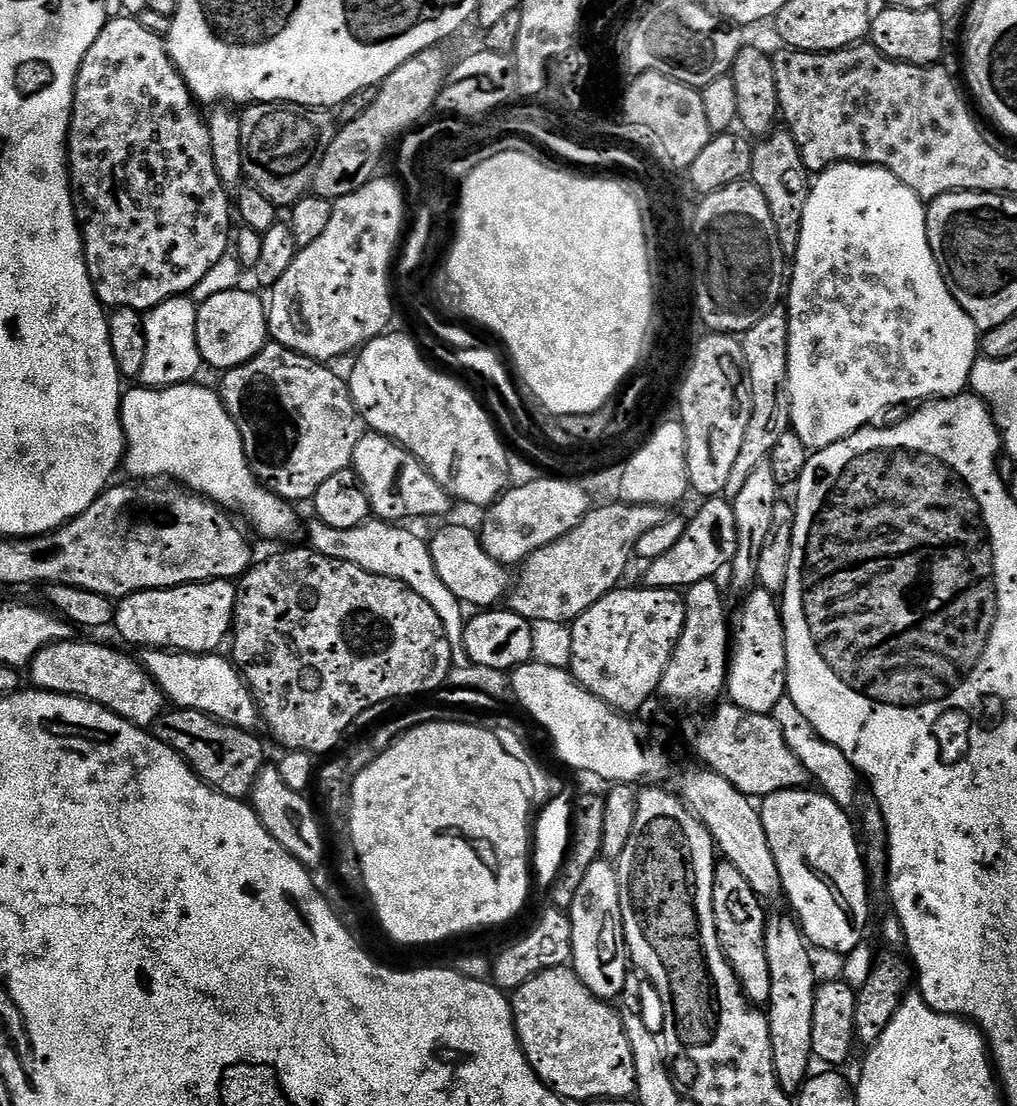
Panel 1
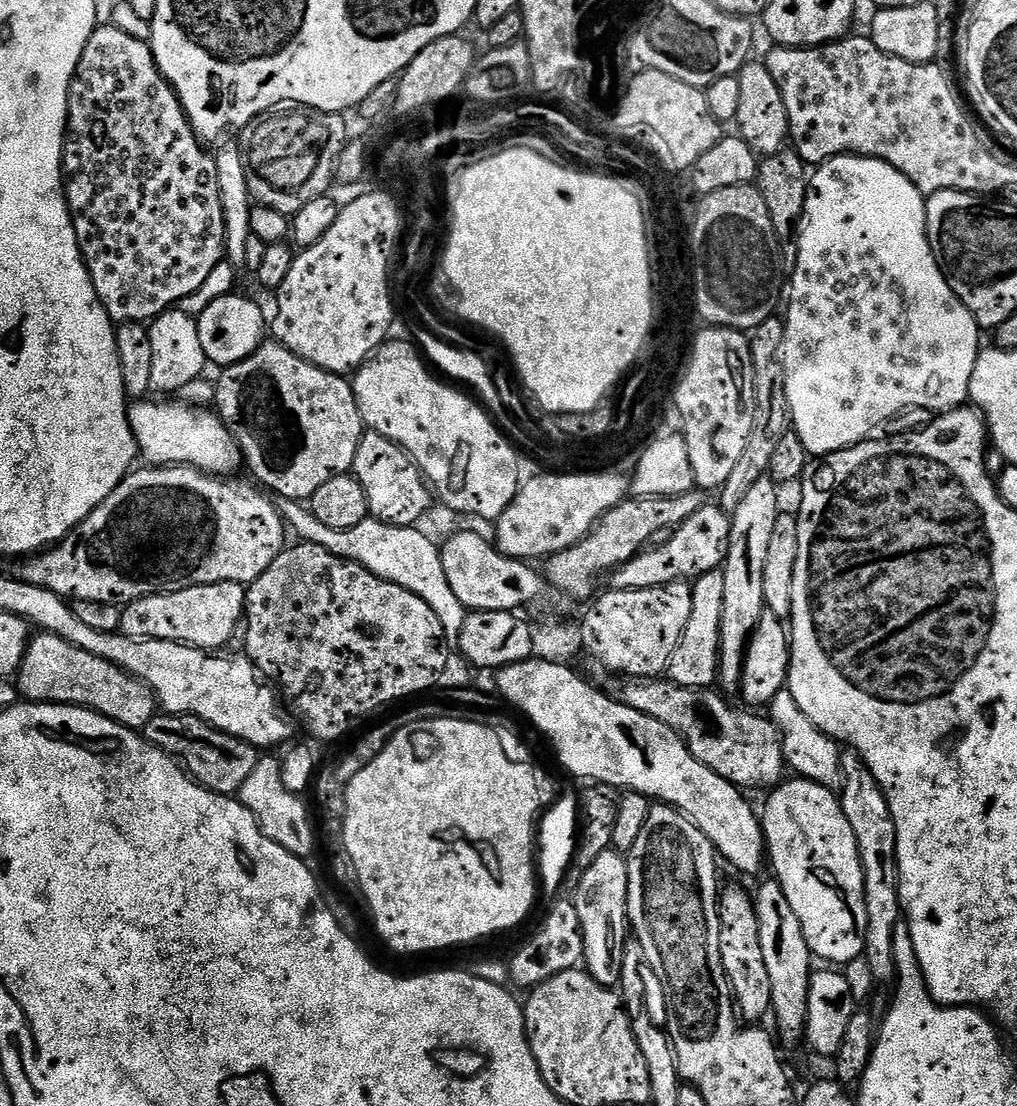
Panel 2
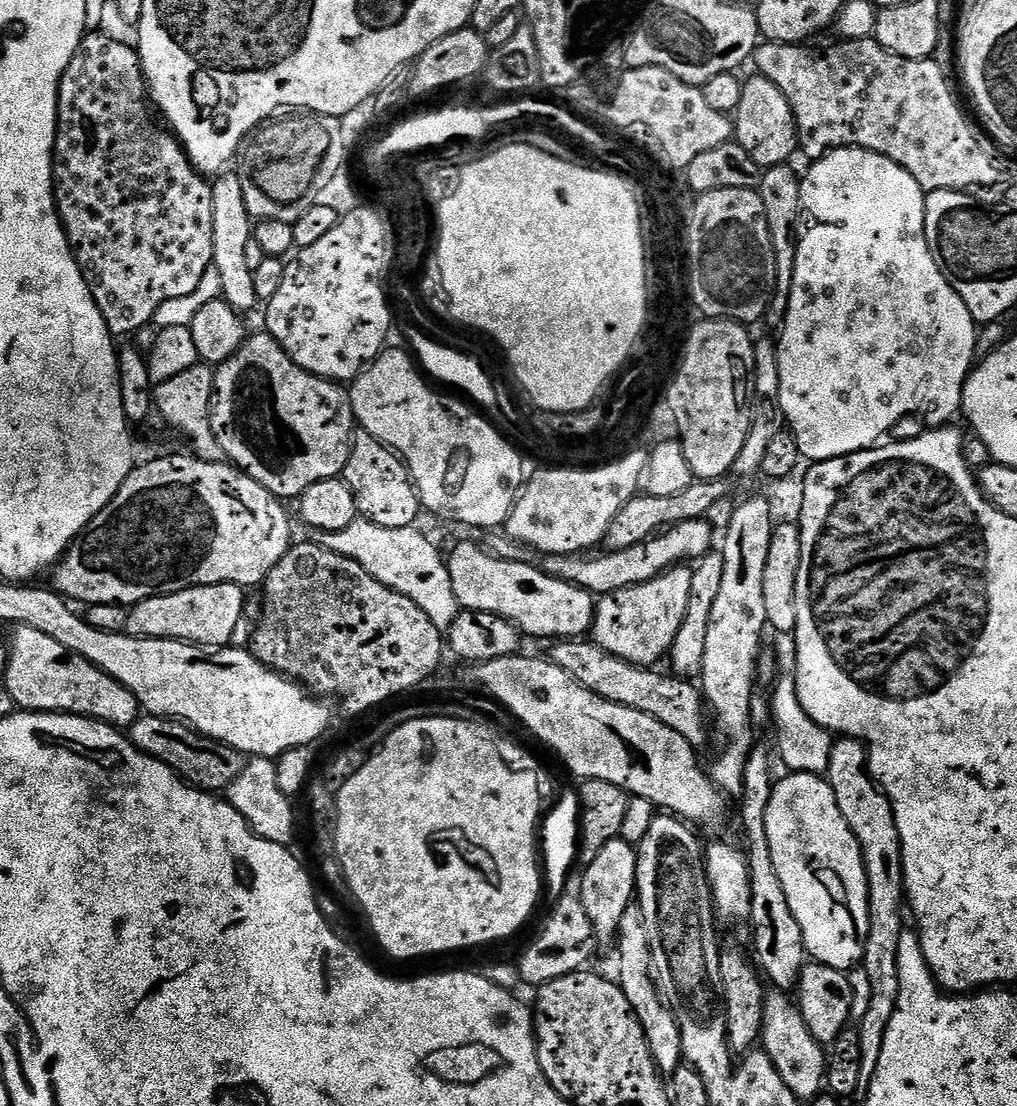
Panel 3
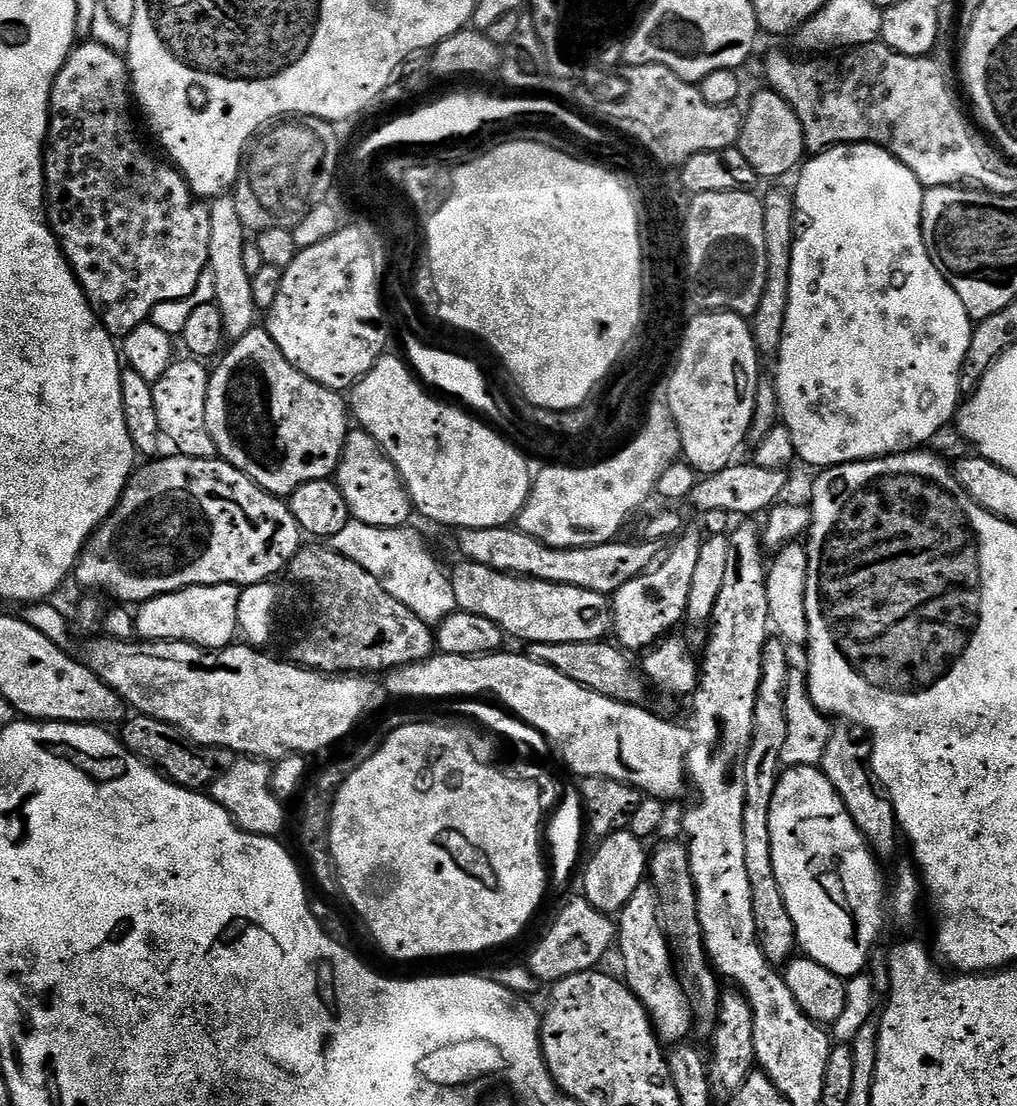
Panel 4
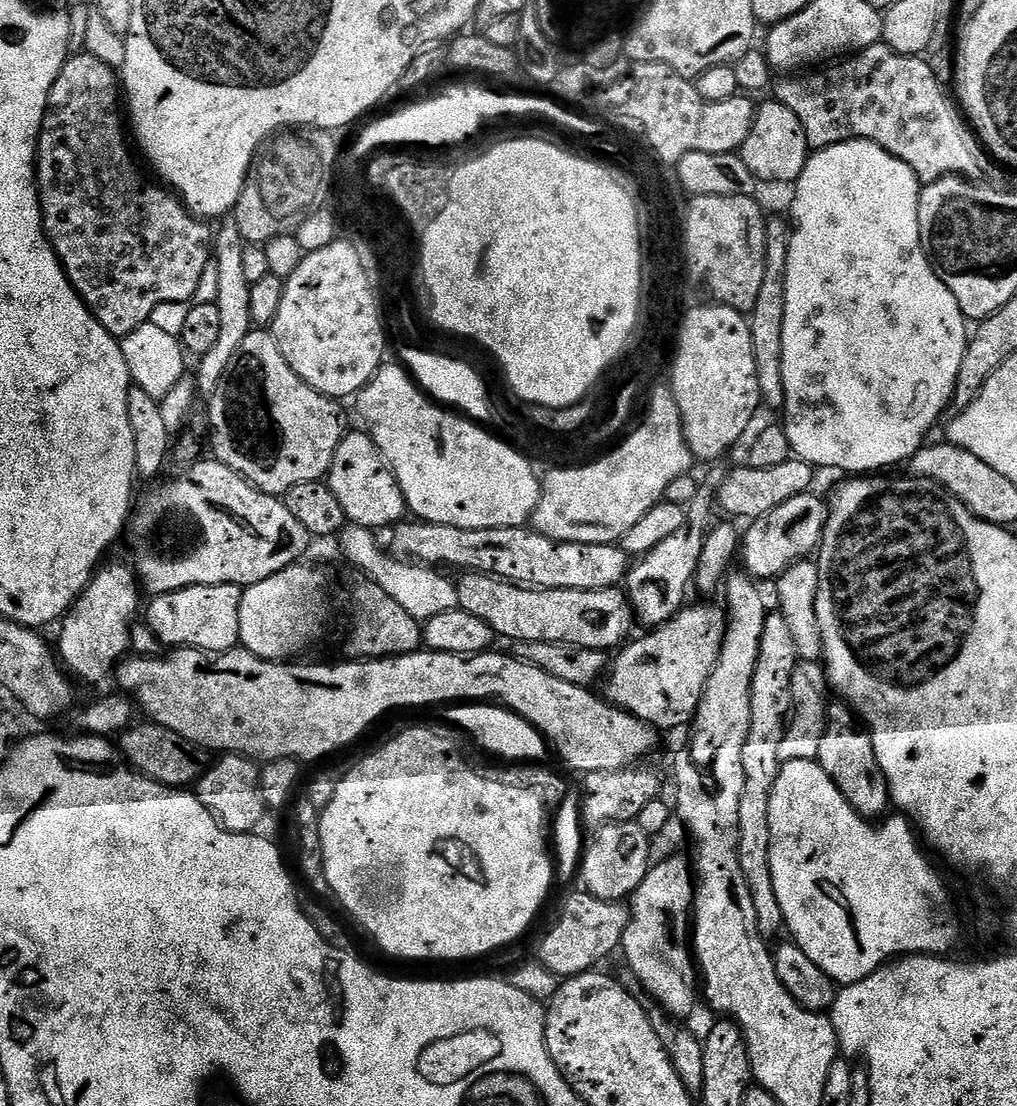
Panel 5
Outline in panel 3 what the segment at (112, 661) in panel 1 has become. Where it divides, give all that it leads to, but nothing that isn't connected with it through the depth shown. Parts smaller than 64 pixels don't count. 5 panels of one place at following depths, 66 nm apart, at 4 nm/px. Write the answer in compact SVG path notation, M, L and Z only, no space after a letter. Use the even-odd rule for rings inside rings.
M17 627L10 636L8 645L8 669L2 677L3 687L7 688L10 698L14 698L17 709L25 712L69 712L72 716L89 716L92 720L101 720L113 728L131 729L132 724L142 715L138 698L132 696L110 674L106 674L94 662L66 650L62 642L54 642L50 634L42 634L42 630Z

